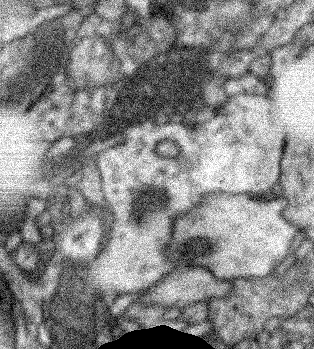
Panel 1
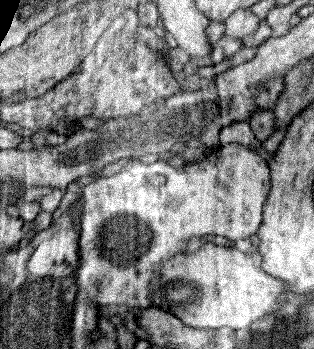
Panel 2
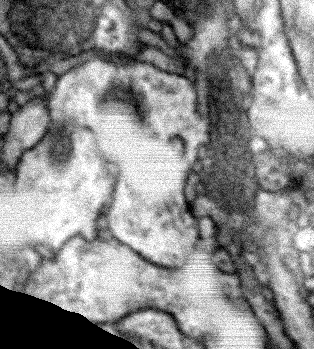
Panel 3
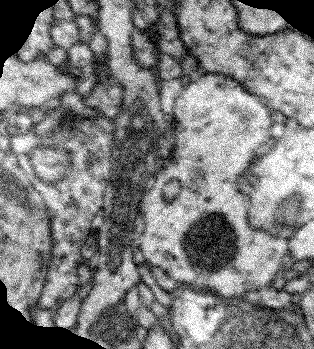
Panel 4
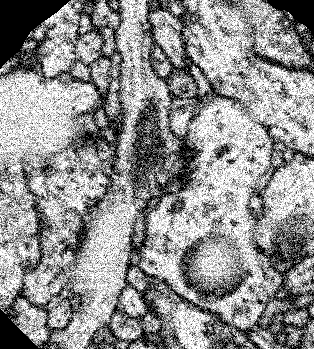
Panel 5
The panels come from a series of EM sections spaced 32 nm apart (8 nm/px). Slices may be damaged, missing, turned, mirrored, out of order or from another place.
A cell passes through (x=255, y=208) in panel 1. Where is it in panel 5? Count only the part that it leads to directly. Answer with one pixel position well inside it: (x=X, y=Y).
(x=306, y=199)

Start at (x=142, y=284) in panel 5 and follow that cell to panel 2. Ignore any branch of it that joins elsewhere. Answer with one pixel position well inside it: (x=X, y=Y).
(x=74, y=193)

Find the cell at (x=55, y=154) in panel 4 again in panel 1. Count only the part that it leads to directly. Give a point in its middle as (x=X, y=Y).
(x=92, y=62)

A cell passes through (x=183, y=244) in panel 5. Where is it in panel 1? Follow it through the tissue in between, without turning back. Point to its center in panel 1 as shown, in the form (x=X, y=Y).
(x=239, y=151)

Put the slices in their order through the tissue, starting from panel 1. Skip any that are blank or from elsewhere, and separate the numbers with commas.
1, 3, 4, 2, 5

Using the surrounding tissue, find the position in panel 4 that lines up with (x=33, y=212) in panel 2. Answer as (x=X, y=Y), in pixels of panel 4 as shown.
(x=148, y=316)

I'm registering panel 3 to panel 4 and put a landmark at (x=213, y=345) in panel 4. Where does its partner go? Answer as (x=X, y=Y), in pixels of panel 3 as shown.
(x=95, y=6)

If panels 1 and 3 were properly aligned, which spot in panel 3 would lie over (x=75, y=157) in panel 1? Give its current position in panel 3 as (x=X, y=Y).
(x=226, y=89)

